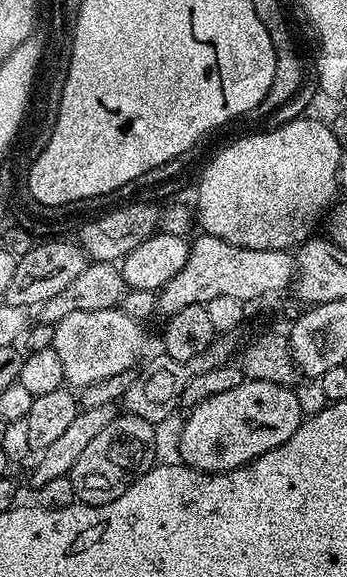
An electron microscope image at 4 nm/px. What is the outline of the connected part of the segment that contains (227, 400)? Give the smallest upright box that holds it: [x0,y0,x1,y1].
[178,379,304,472]

